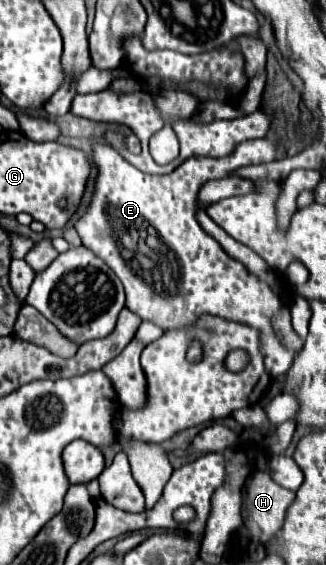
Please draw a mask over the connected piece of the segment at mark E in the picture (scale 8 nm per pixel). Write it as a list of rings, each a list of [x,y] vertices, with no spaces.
[[[250,139],[240,143],[228,157],[212,159],[212,157],[190,157],[180,167],[176,167],[168,175],[146,175],[134,165],[130,165],[116,149],[108,145],[94,145],[92,159],[98,165],[98,181],[96,193],[88,207],[88,213],[76,223],[76,231],[82,237],[82,243],[96,253],[122,281],[126,289],[126,307],[132,313],[138,313],[142,321],[152,321],[160,325],[164,331],[186,329],[192,327],[200,315],[216,315],[226,321],[244,323],[260,333],[260,349],[264,353],[264,367],[270,377],[278,377],[286,373],[296,357],[294,351],[286,349],[272,327],[272,315],[280,309],[280,299],[272,289],[260,281],[254,273],[250,273],[240,261],[232,259],[216,239],[212,239],[196,221],[194,213],[196,193],[210,179],[222,179],[232,175],[236,169],[246,165],[270,163],[276,159],[276,145],[266,139]]]

